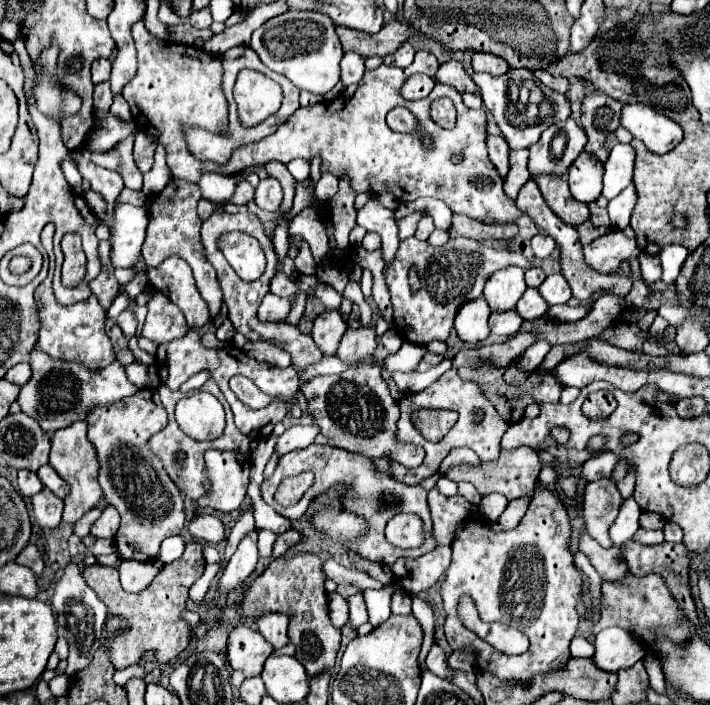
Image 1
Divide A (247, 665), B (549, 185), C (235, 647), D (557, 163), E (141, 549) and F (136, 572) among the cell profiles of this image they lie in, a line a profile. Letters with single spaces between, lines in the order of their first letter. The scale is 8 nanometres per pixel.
A C
B
D
E
F

